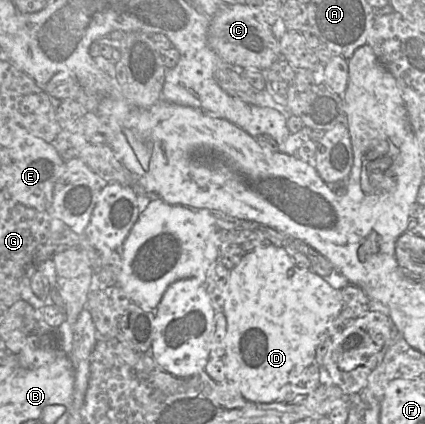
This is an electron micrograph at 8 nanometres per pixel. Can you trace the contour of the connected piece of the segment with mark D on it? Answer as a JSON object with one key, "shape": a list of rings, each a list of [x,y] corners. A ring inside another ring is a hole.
{"shape":[[[275,245],[260,246],[246,252],[239,264],[229,272],[223,313],[227,321],[225,336],[226,381],[244,399],[258,403],[289,402],[310,390],[299,386],[299,376],[315,363],[316,349],[331,322],[346,307],[342,289],[335,289],[310,269],[299,268],[290,251]]]}

